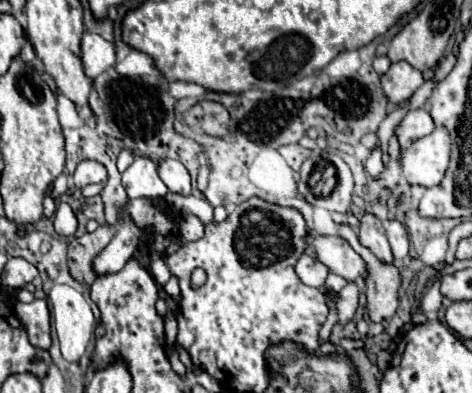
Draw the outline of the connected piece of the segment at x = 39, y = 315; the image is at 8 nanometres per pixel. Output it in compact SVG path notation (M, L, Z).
M34 300L30 304L16 302L14 312L24 324L32 346L40 350L50 350L50 312L46 300Z

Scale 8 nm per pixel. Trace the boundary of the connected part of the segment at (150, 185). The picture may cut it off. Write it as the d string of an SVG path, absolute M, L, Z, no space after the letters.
M134 158L122 174L122 186L126 188L128 198L162 198L168 194L156 168L158 162L150 158Z

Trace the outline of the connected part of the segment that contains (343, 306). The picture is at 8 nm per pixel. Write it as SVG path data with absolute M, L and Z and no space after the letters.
M346 284L338 294L338 320L340 322L352 320L356 306L358 306L358 288L356 284Z

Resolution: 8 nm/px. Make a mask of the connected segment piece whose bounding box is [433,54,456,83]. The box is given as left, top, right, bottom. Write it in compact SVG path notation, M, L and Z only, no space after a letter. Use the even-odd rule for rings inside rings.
M450 54L442 59L435 69L433 81L439 83L444 80L446 76L448 76L448 74L452 71L452 68L454 68L455 64L456 56L454 54Z

